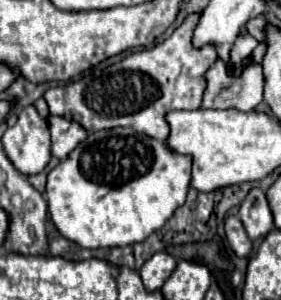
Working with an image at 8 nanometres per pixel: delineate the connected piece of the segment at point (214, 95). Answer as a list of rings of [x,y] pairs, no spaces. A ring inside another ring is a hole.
[[[218,59],[206,73],[206,91],[202,109],[228,109],[236,107],[240,111],[254,111],[254,107],[264,99],[264,77],[260,65],[242,67],[242,77],[230,77],[226,65]]]

